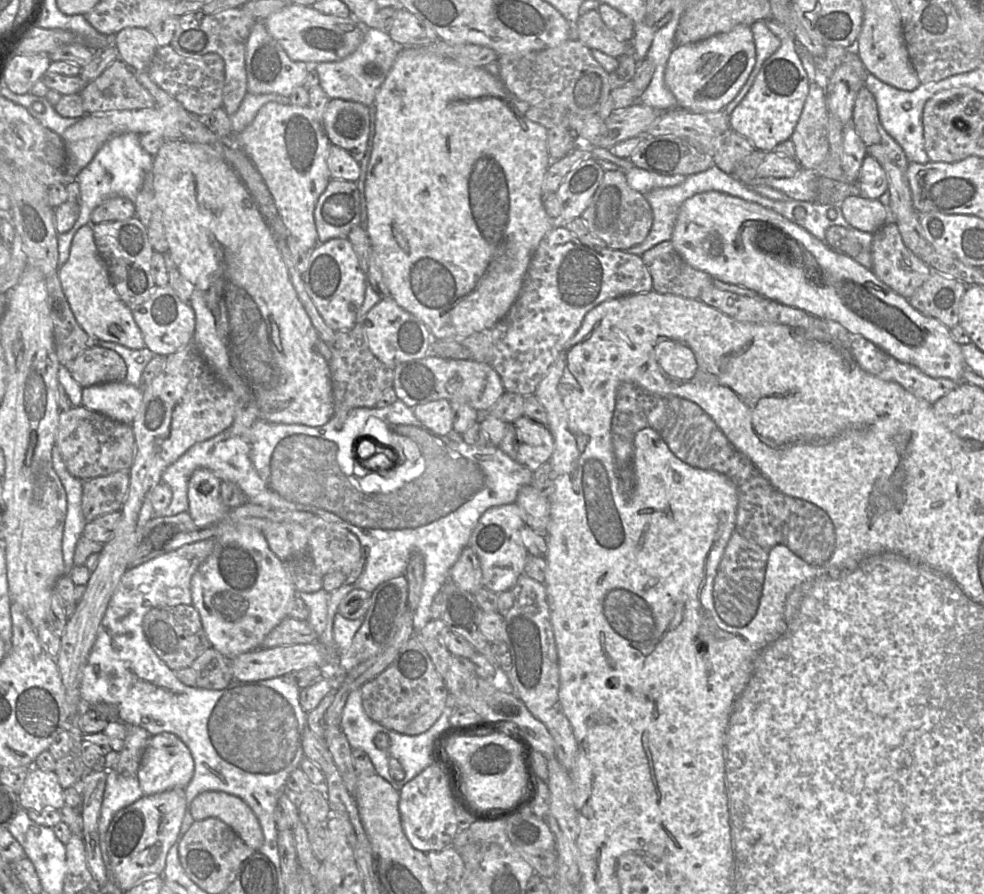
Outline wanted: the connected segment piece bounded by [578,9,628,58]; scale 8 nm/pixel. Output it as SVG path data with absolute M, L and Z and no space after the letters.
M597 9L580 14L578 40L591 50L600 50L615 58L621 57L628 47L627 42L616 38L605 25Z

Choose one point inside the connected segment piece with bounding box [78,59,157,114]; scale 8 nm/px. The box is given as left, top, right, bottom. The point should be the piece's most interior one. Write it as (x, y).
(117, 89)

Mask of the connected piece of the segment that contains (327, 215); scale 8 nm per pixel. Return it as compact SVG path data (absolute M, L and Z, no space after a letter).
M331 179L314 209L319 242L347 239L355 226L363 226L364 219L364 201L357 182Z

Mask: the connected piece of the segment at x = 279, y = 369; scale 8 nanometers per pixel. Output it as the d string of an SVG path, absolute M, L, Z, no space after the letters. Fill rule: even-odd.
M183 139L164 141L153 156L150 171L155 199L163 213L165 238L168 243L167 254L175 263L180 275L193 285L193 292L188 301L195 313L195 331L192 342L206 362L216 376L233 391L239 402L254 402L256 404L259 420L288 425L301 424L310 427L319 427L329 422L334 416L329 362L317 350L319 341L317 331L297 296L271 230L236 172L215 149Z

